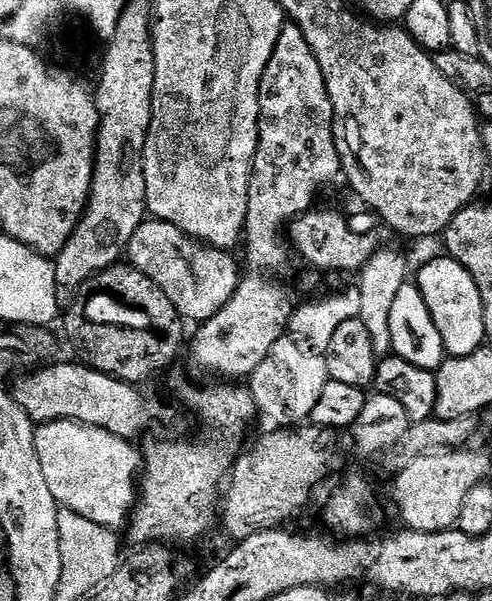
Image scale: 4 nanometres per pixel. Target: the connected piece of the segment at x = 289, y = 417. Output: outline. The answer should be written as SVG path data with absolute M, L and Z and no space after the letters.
M287 334L272 346L272 352L268 352L264 363L251 374L248 388L253 392L253 399L264 418L270 418L279 427L292 428L309 419L327 382L329 374L325 355Z

